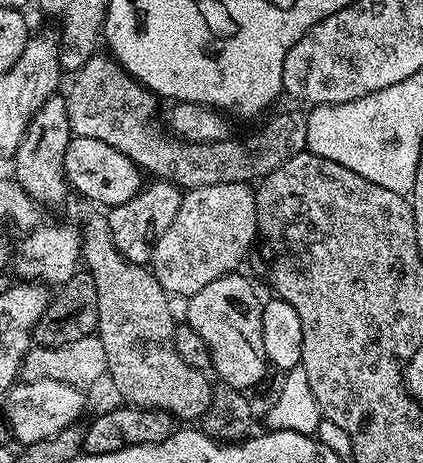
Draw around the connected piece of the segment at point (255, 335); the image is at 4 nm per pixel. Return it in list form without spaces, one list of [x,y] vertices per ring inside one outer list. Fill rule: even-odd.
[[[239,272],[227,273],[224,277],[214,279],[214,283],[206,283],[202,291],[187,298],[186,324],[202,335],[202,343],[206,343],[210,351],[211,372],[217,373],[227,388],[252,391],[270,372],[266,347],[262,347],[264,306],[255,287],[240,276]]]

